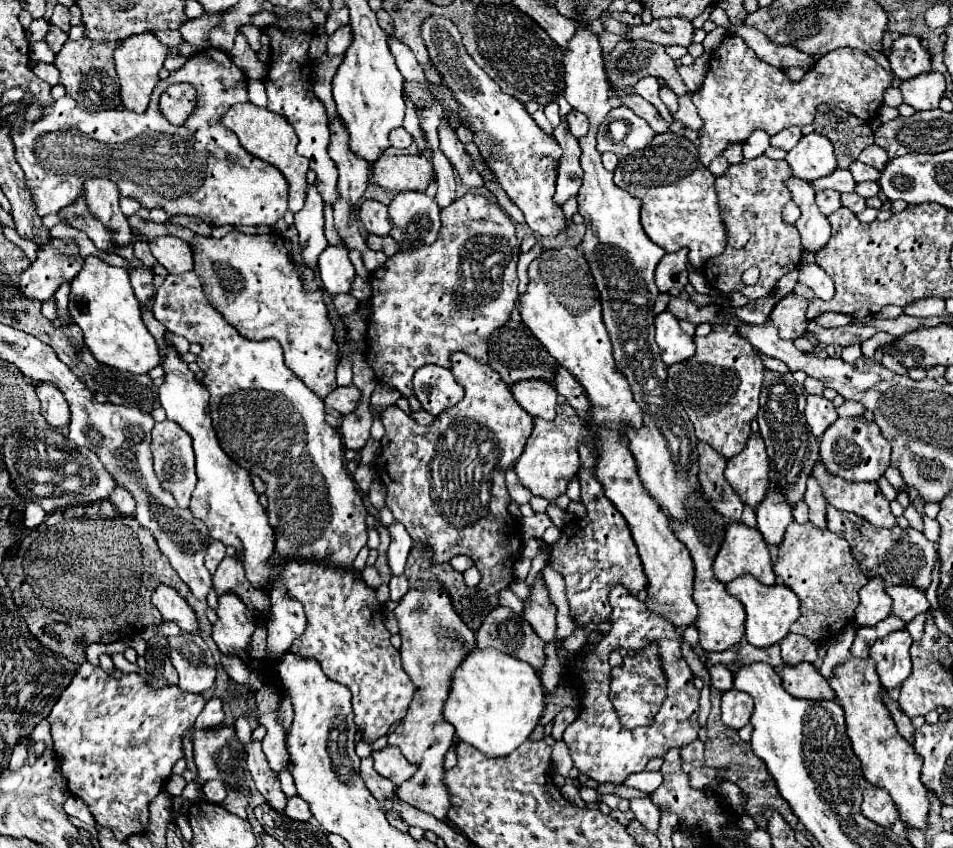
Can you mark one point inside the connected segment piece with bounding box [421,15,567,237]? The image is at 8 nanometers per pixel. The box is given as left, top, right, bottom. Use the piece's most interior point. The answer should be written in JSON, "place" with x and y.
{"place":[524,159]}

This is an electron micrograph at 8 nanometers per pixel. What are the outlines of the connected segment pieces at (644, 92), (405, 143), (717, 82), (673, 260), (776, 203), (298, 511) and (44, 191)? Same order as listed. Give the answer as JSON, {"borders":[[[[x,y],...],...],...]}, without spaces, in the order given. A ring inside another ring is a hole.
{"borders":[[[[655,77],[641,79],[641,81],[635,85],[635,93],[641,95],[641,97],[643,97],[645,101],[649,101],[651,105],[655,105],[655,107],[661,111],[661,115],[667,117],[667,119],[671,121],[671,117],[669,117],[669,109],[667,109],[667,107],[663,105],[663,101],[659,99],[659,83],[657,83]]],[[[403,127],[391,131],[389,139],[391,139],[391,145],[393,145],[393,147],[399,147],[399,149],[407,149],[407,147],[413,143],[413,137],[411,137]]],[[[729,33],[723,39],[723,43],[711,53],[707,77],[705,77],[701,89],[693,93],[693,103],[699,111],[699,117],[703,119],[703,127],[699,129],[699,143],[697,143],[699,161],[705,167],[709,167],[709,163],[713,159],[723,155],[723,151],[727,149],[729,143],[745,143],[755,129],[761,129],[773,137],[775,133],[779,133],[791,125],[805,127],[805,125],[813,123],[817,105],[821,105],[821,103],[835,105],[835,107],[859,117],[861,121],[869,121],[877,115],[879,107],[883,105],[883,93],[885,93],[885,89],[893,87],[893,81],[895,81],[895,75],[889,69],[883,69],[867,53],[855,51],[855,49],[835,49],[835,51],[823,55],[805,73],[805,77],[801,81],[791,81],[783,69],[777,69],[773,65],[759,61],[757,55],[753,53],[753,49],[749,49],[741,37]]],[[[687,249],[663,255],[655,269],[655,283],[661,293],[683,289],[687,285]]],[[[765,155],[745,159],[741,165],[731,165],[725,175],[717,177],[715,189],[719,195],[721,219],[727,227],[727,245],[721,255],[703,265],[703,273],[711,287],[721,293],[739,291],[747,299],[755,301],[771,295],[777,281],[797,267],[801,259],[799,231],[781,219],[781,209],[791,199],[785,187],[785,179],[789,177],[791,173],[787,171],[785,161],[773,161]],[[749,267],[757,267],[761,271],[755,285],[743,285],[741,281],[741,275]]],[[[195,271],[181,275],[167,275],[165,283],[157,289],[157,299],[153,307],[157,321],[165,325],[167,331],[185,337],[189,343],[199,343],[203,351],[197,355],[197,365],[205,373],[203,385],[211,393],[209,407],[213,429],[217,433],[221,449],[251,475],[257,475],[267,485],[269,497],[269,521],[275,527],[277,543],[275,553],[285,561],[297,559],[317,559],[331,565],[349,567],[357,557],[359,549],[367,543],[367,509],[361,501],[361,493],[355,481],[349,477],[343,459],[343,443],[337,429],[325,421],[323,399],[315,395],[283,361],[281,345],[275,339],[251,341],[225,321],[225,317],[207,301],[201,281]]],[[[207,47],[189,57],[181,69],[171,71],[167,79],[157,83],[151,95],[151,103],[141,115],[127,109],[87,113],[79,109],[69,95],[65,95],[55,103],[43,107],[43,115],[39,121],[29,123],[25,121],[27,105],[21,105],[15,113],[7,115],[7,125],[15,145],[15,159],[25,173],[27,189],[37,205],[35,213],[39,217],[45,217],[61,211],[63,207],[67,207],[67,203],[71,203],[71,199],[79,197],[79,191],[83,191],[83,183],[87,177],[107,175],[109,179],[115,179],[121,195],[137,199],[147,209],[161,207],[169,215],[193,215],[211,227],[275,225],[287,211],[287,181],[269,163],[247,155],[237,135],[221,123],[221,117],[225,115],[225,99],[249,99],[247,79],[225,51]],[[173,83],[191,83],[199,95],[195,115],[191,115],[191,119],[187,119],[183,127],[175,127],[167,123],[163,115],[159,115],[159,95]]]]}

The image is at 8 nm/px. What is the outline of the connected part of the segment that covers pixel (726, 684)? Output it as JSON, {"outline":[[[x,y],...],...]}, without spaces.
{"outline":[[[713,665],[709,667],[709,675],[711,675],[711,685],[717,687],[719,691],[727,691],[733,687],[733,675],[731,671],[727,671],[725,665]]]}

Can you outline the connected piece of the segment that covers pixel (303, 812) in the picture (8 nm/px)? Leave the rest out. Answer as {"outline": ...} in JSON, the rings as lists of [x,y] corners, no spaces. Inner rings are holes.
{"outline":[[[291,797],[291,799],[287,799],[285,813],[287,813],[287,817],[291,817],[291,819],[295,819],[295,821],[309,821],[309,819],[311,819],[309,803],[303,801],[301,797]]]}

